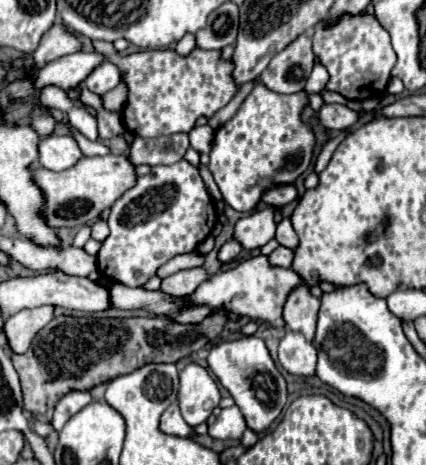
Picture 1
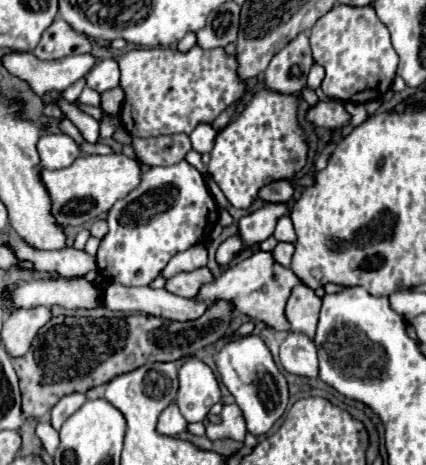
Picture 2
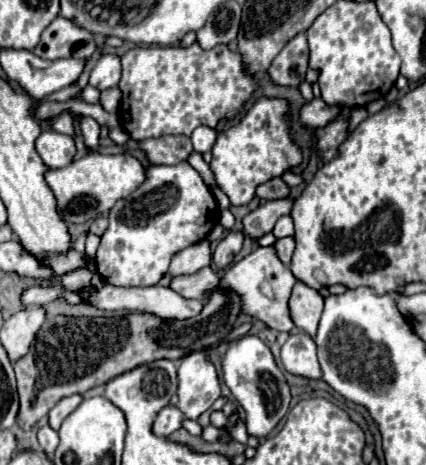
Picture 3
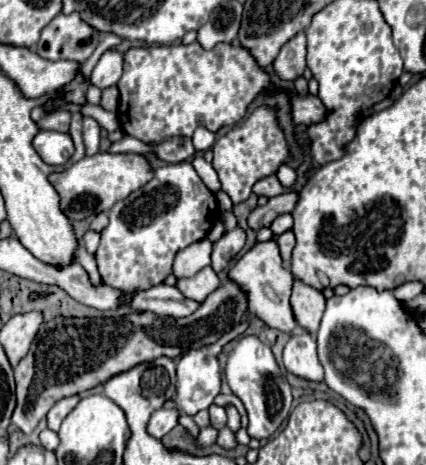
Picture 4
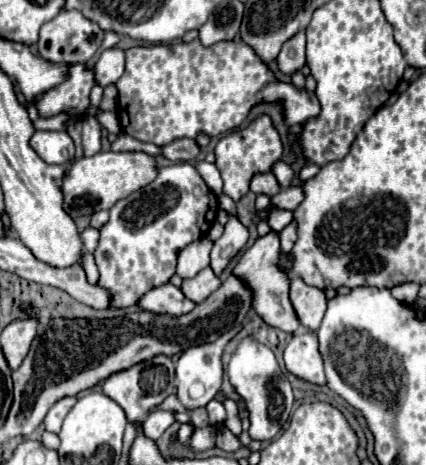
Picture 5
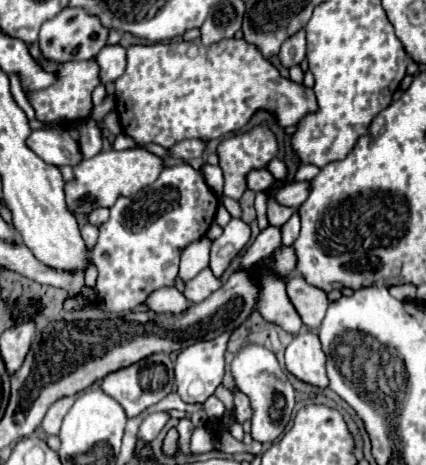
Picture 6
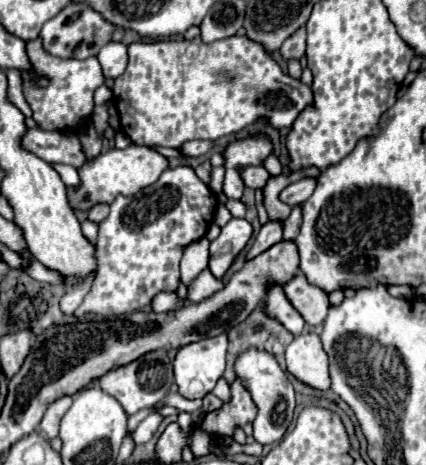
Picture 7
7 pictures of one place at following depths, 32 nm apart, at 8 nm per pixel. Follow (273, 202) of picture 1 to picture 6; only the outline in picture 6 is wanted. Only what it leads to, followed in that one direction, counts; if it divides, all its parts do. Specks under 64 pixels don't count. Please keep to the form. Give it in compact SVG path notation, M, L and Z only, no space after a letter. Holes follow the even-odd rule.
M252 170L248 174L248 188L254 192L268 192L276 184L276 178L268 170Z

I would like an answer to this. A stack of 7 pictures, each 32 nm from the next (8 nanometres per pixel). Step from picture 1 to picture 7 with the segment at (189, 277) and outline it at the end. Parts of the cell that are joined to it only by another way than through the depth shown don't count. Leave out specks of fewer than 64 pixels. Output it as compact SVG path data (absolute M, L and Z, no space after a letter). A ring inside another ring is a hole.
M206 268L196 276L196 280L192 280L188 284L188 300L190 302L202 302L208 296L212 296L214 292L218 292L220 288L222 288L222 282L218 278L214 278L212 272Z

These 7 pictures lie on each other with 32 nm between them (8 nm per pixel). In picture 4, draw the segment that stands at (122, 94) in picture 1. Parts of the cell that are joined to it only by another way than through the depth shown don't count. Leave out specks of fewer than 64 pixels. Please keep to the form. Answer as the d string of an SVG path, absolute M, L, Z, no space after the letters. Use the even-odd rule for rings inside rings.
M116 86L106 88L106 90L102 92L102 102L100 102L102 108L110 112L116 112L118 110L118 96L120 96L120 92L118 92Z

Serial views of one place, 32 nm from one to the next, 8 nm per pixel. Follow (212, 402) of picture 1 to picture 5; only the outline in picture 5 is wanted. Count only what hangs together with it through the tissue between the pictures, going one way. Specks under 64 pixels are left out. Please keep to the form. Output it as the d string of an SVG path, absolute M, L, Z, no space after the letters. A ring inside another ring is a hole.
M230 332L220 336L220 340L212 342L212 344L202 344L196 348L188 348L188 352L182 352L178 362L176 362L176 394L178 400L182 402L182 406L192 412L196 408L204 408L218 392L220 392L220 384L222 384L222 352L224 346L230 340Z

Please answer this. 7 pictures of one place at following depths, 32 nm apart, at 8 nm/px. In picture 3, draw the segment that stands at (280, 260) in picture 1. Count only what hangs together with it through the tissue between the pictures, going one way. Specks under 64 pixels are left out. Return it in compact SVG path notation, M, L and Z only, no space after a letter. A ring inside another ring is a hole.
M288 238L288 240L278 240L278 242L276 242L276 254L278 254L278 258L282 260L284 266L290 266L292 252L294 252L294 240L292 240L292 238Z

